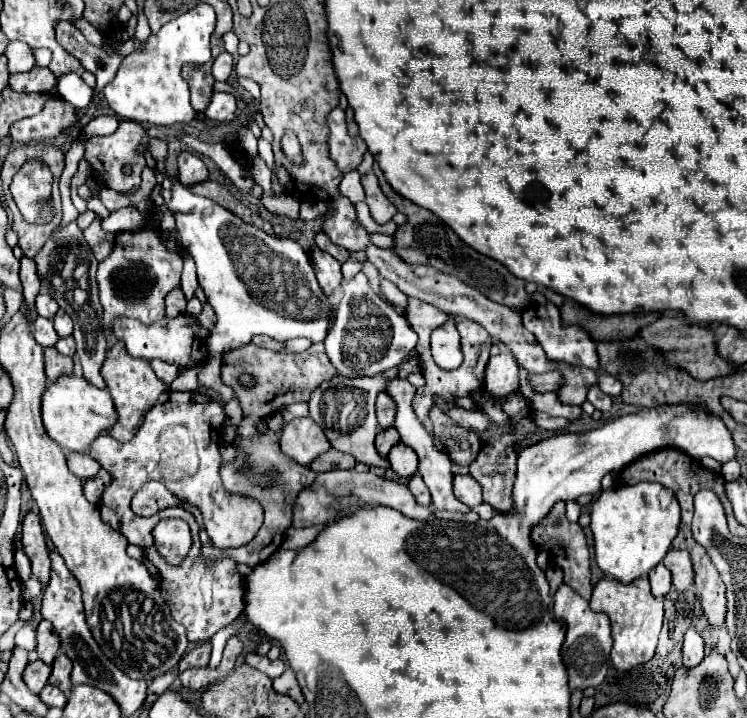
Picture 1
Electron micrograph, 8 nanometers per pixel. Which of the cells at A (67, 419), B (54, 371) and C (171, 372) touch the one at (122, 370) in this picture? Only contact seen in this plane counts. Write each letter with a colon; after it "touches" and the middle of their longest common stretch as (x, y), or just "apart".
A: touches (115, 409)
B: apart
C: touches (157, 374)

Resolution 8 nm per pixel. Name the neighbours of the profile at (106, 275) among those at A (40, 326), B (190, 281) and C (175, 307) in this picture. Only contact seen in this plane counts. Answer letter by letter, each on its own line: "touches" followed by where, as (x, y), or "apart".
A: apart
B: touches (182, 267)
C: touches (165, 296)

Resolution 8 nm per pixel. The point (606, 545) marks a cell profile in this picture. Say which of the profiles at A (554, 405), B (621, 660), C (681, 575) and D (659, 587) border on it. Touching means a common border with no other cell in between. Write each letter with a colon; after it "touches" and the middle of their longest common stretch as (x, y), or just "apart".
A: apart
B: touches (622, 581)
C: touches (665, 555)
D: touches (654, 567)

